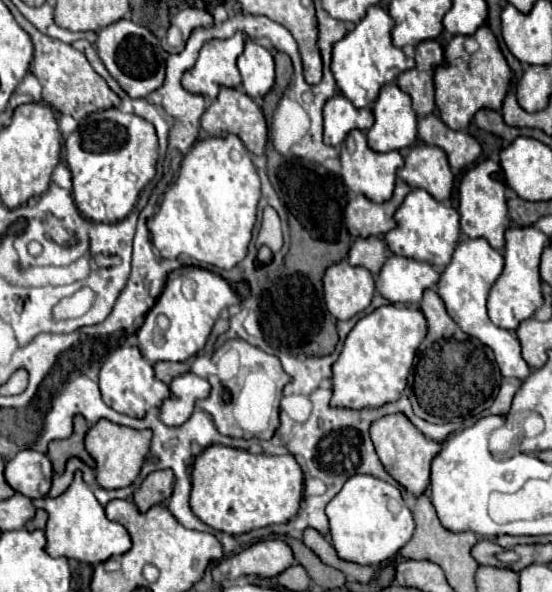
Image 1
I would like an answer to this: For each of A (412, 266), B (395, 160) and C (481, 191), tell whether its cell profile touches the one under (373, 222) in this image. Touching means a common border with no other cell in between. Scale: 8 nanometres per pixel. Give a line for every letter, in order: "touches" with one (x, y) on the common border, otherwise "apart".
A: apart
B: touches (374, 201)
C: apart

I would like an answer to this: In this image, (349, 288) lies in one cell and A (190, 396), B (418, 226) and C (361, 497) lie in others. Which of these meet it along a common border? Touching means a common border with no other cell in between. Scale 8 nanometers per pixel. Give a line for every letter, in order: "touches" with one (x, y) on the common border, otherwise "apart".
A: apart
B: apart
C: apart

